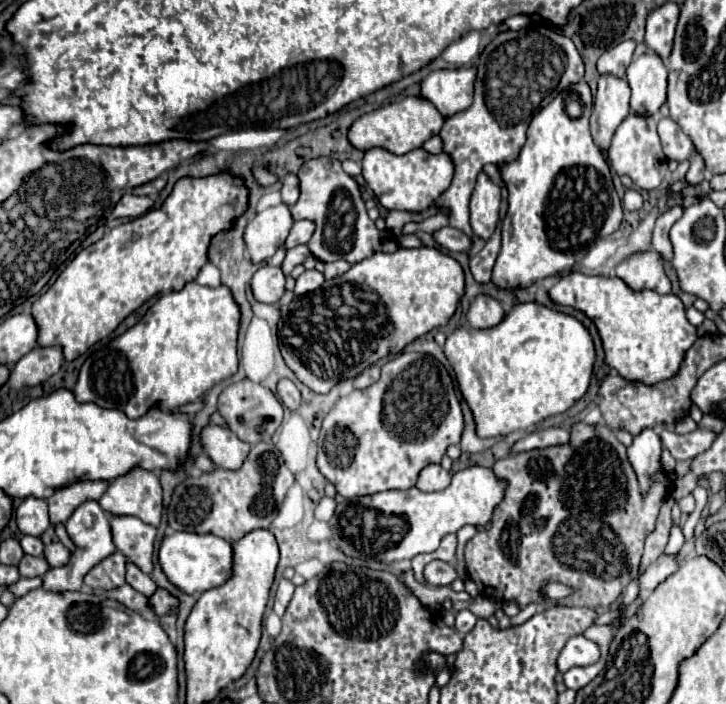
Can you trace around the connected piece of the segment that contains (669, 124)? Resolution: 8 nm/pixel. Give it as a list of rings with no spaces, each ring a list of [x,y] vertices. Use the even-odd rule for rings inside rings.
[[[671,118],[659,120],[659,138],[663,144],[663,152],[669,160],[683,162],[695,154],[695,146],[691,138]]]

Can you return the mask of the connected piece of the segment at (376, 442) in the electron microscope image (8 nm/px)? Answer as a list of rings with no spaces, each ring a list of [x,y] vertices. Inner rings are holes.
[[[403,352],[397,358],[389,360],[387,364],[383,364],[381,368],[381,378],[363,388],[363,390],[353,390],[349,396],[341,398],[335,408],[325,416],[323,426],[321,426],[321,434],[319,434],[319,452],[317,452],[317,468],[321,470],[321,474],[335,486],[335,490],[343,496],[343,498],[355,498],[355,496],[367,496],[367,494],[377,494],[383,490],[409,490],[411,486],[415,486],[415,478],[419,476],[419,470],[423,470],[429,464],[439,464],[441,458],[445,456],[447,448],[451,444],[459,444],[461,440],[461,432],[463,432],[463,412],[461,412],[461,404],[457,400],[455,394],[455,386],[451,376],[447,374],[447,370],[443,368],[443,364],[439,364],[433,356],[427,354],[417,354],[417,352]]]

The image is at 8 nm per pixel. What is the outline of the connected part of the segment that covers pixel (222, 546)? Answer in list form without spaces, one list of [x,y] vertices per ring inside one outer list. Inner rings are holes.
[[[175,532],[161,540],[159,564],[167,580],[185,594],[201,594],[205,590],[221,586],[231,576],[231,542],[215,538],[213,534]]]

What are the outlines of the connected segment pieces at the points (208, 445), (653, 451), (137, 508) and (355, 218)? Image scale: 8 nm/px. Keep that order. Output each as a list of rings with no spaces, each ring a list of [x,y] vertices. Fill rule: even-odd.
[[[207,424],[201,430],[199,442],[201,442],[205,454],[211,458],[211,462],[215,466],[227,468],[227,470],[237,470],[243,464],[247,450],[251,448],[249,444],[239,442],[239,438],[235,438],[235,434],[231,434],[231,430],[215,426],[215,424]]]
[[[645,428],[633,436],[633,444],[627,448],[627,458],[637,474],[643,492],[651,486],[651,476],[661,470],[661,440],[653,428]]]
[[[135,466],[109,484],[99,504],[115,516],[135,516],[151,526],[159,526],[163,514],[159,478],[155,472]]]
[[[313,158],[307,160],[299,170],[301,180],[301,196],[295,206],[291,206],[293,220],[311,220],[315,222],[315,232],[307,242],[309,250],[321,262],[347,260],[349,264],[357,264],[363,258],[375,252],[395,252],[397,240],[389,232],[379,232],[369,220],[365,202],[361,198],[359,184],[343,172],[341,162],[335,158]]]

